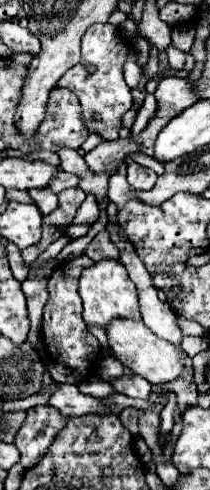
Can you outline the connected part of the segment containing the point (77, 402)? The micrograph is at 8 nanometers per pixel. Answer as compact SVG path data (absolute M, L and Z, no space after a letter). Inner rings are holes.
M61 385L61 389L49 399L59 413L67 417L81 417L87 413L109 413L107 407L99 403L99 399L91 395L83 395L77 391L77 385Z

